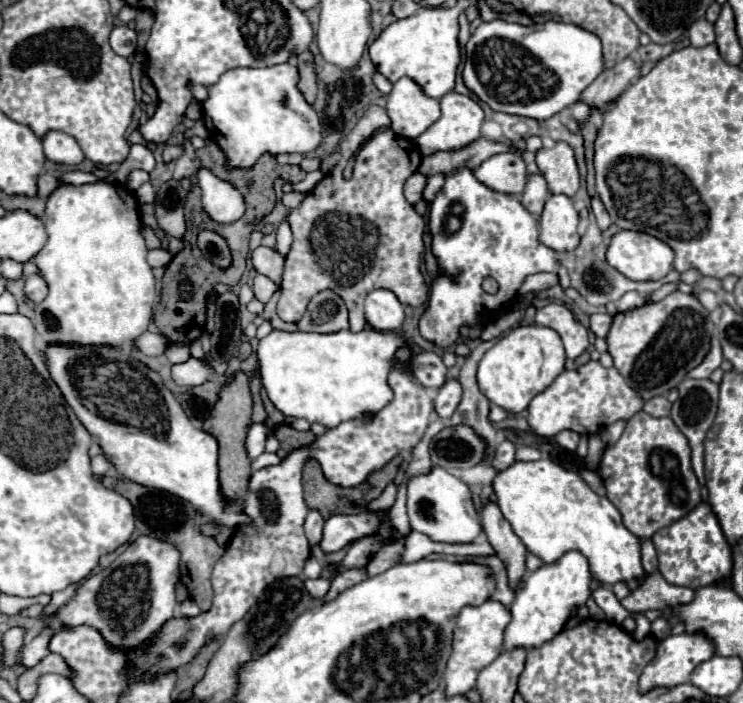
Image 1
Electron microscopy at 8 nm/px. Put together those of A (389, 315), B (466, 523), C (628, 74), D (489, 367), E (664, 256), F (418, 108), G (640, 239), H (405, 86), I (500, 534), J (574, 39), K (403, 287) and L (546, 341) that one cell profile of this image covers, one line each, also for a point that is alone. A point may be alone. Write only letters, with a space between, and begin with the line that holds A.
A
B
C
D L
E G
F H
I
J
K

